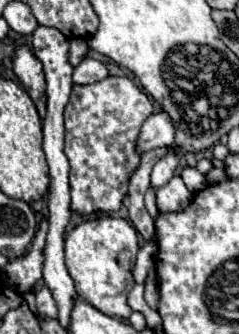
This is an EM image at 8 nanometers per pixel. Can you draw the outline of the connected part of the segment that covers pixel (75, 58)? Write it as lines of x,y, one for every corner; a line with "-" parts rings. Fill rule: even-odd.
74,38
74,40
70,42
70,52
68,52
70,64
78,64
86,54
88,54
86,40
84,40
84,38

